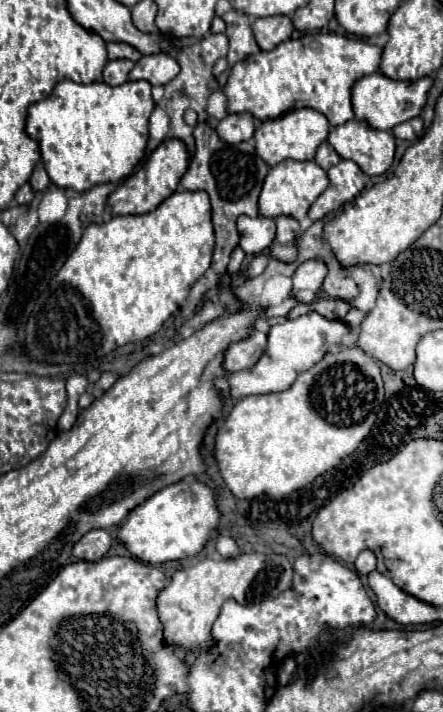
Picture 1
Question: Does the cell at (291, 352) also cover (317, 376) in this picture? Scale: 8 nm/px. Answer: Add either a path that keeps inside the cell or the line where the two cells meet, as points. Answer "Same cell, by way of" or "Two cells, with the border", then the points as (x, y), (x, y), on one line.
Two cells, with the border (257, 395), (279, 393), (280, 391), (290, 389), (300, 373), (314, 367), (316, 363), (319, 363), (324, 358), (326, 353), (344, 346)

